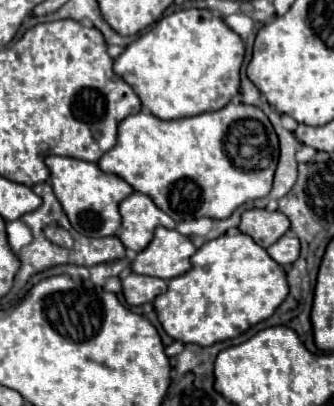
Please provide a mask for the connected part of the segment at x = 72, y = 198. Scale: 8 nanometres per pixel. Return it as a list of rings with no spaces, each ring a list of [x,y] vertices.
[[[49,155],[45,159],[51,171],[51,187],[59,199],[65,215],[69,217],[73,229],[85,237],[109,237],[121,227],[119,203],[133,193],[133,187],[117,175],[103,173],[97,163],[81,161],[75,157]]]

